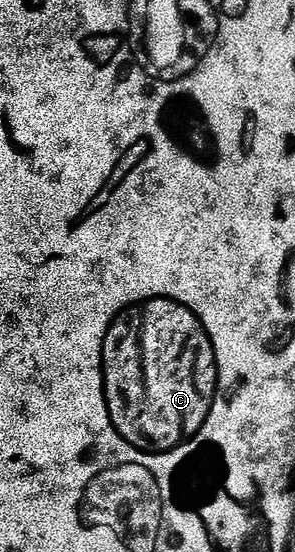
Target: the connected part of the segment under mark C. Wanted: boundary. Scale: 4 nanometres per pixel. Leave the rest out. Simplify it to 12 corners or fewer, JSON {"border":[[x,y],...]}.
{"border":[[176,297],[114,313],[111,428],[176,454],[222,397],[217,341]]}

